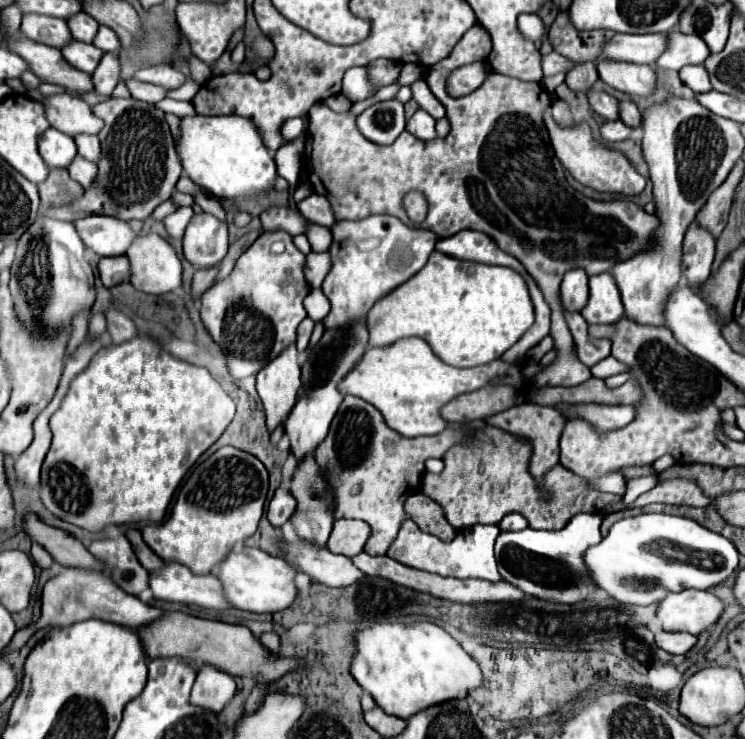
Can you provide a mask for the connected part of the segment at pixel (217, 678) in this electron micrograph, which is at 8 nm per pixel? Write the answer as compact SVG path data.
M202 665L192 687L190 703L206 711L220 713L226 707L226 703L234 697L234 693L236 693L236 683L230 675L210 665Z

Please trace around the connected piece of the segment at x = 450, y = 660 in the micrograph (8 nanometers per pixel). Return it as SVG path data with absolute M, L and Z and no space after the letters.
M428 621L410 625L376 623L356 633L352 675L360 687L374 697L382 711L402 719L410 719L410 715L434 703L466 697L472 689L482 685L478 663L442 627Z

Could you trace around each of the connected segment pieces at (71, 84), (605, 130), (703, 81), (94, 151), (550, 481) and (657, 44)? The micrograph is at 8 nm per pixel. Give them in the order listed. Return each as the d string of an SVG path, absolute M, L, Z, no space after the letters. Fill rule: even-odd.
M20 37L10 41L8 49L26 59L26 63L30 63L30 71L44 83L60 85L74 95L94 91L92 75L86 75L84 71L76 71L76 67L70 67L70 63L66 63L66 59L56 47L48 47Z
M620 119L616 121L608 121L600 127L600 135L604 141L624 141L634 129L632 127L626 127Z
M690 65L690 67L682 67L682 71L678 73L682 83L686 83L694 93L704 93L704 91L710 91L712 85L710 85L710 79L708 79L708 73L702 65Z
M74 135L76 147L78 147L78 155L90 159L90 161L98 161L100 157L100 141L96 135Z
M490 425L472 433L472 443L454 445L446 451L442 457L442 473L426 473L422 477L422 493L442 505L448 523L456 529L476 523L498 525L506 513L516 511L528 519L532 529L556 531L562 529L576 513L598 513L608 503L620 501L618 495L590 489L586 479L574 475L562 465L556 465L546 473L544 487L546 491L552 491L552 499L542 501L536 481L528 473L530 443L526 439L514 439L514 435Z
M616 33L602 51L602 59L628 63L654 63L666 51L666 35L624 35Z

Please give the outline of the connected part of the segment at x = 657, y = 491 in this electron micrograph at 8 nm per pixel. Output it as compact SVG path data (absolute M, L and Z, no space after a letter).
M670 479L658 483L648 493L640 495L632 507L644 507L650 503L664 505L690 505L690 507L708 507L712 501L700 491L694 481L688 479Z

